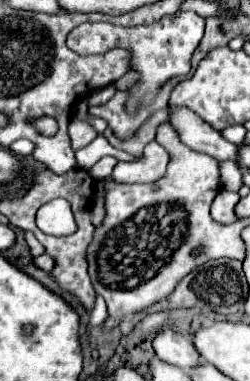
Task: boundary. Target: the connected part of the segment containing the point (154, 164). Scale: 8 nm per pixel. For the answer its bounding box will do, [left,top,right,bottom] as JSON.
[110,141,168,183]

